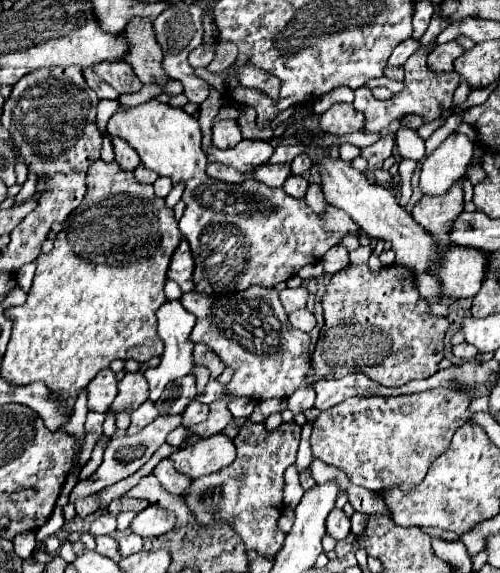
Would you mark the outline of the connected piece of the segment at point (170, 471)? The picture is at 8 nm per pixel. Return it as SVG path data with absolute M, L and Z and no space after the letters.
M171 458L159 460L159 464L153 468L153 474L155 474L157 480L161 482L161 486L163 486L167 492L171 492L171 494L185 494L189 482L191 482L189 476L179 474L179 472L173 468L173 460L171 460Z

